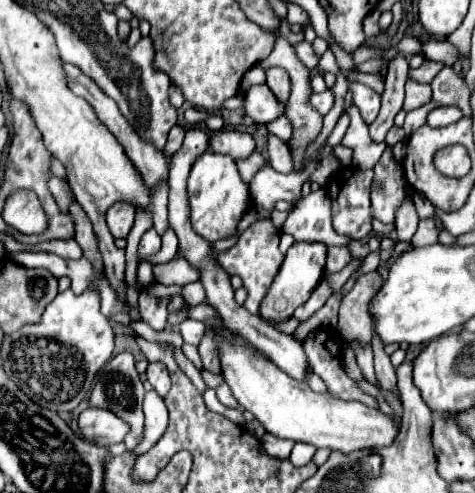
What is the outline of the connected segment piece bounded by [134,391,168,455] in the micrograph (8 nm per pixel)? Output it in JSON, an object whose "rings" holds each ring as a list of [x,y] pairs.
{"rings":[[[148,391],[144,399],[144,415],[146,415],[146,425],[144,425],[144,441],[134,449],[134,453],[146,453],[162,435],[164,429],[168,427],[168,411],[164,401],[158,397],[156,391]]]}

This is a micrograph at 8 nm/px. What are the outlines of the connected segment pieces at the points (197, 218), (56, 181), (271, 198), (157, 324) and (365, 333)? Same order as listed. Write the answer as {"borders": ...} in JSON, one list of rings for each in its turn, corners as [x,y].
{"borders":[[[[206,151],[192,163],[188,175],[188,203],[192,229],[208,243],[214,243],[236,231],[236,225],[248,207],[248,187],[242,183],[232,157]]],[[[52,177],[52,179],[48,181],[48,189],[52,191],[52,195],[54,195],[60,211],[68,211],[70,205],[72,205],[72,201],[66,201],[66,199],[68,199],[68,197],[66,197],[66,195],[68,195],[68,193],[66,193],[66,183],[64,183],[60,177]]],[[[264,165],[260,173],[250,181],[250,195],[256,205],[264,207],[266,211],[274,211],[274,205],[278,201],[294,201],[300,199],[302,183],[308,179],[310,171],[304,173],[276,173],[270,165]]],[[[144,291],[140,293],[140,313],[142,313],[142,321],[148,323],[152,329],[156,331],[164,331],[166,327],[166,319],[168,319],[168,299],[154,299],[150,295],[146,295]]],[[[368,273],[358,279],[354,289],[342,299],[338,329],[346,341],[368,345],[372,339],[372,319],[368,315],[368,297],[382,287],[380,273]]]]}

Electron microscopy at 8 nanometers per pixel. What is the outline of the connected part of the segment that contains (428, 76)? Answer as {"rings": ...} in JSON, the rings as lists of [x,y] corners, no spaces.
{"rings":[[[428,59],[422,67],[418,67],[418,69],[410,69],[410,77],[416,79],[418,83],[430,83],[430,81],[442,71],[442,67],[444,67],[444,63]]]}

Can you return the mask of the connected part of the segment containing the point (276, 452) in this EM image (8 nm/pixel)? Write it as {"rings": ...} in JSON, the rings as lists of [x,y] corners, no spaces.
{"rings":[[[266,433],[266,435],[262,437],[262,445],[264,445],[264,449],[268,451],[270,457],[280,457],[280,459],[288,459],[290,453],[292,453],[292,447],[294,447],[292,441],[274,437],[274,435],[270,435],[270,433]]]}

